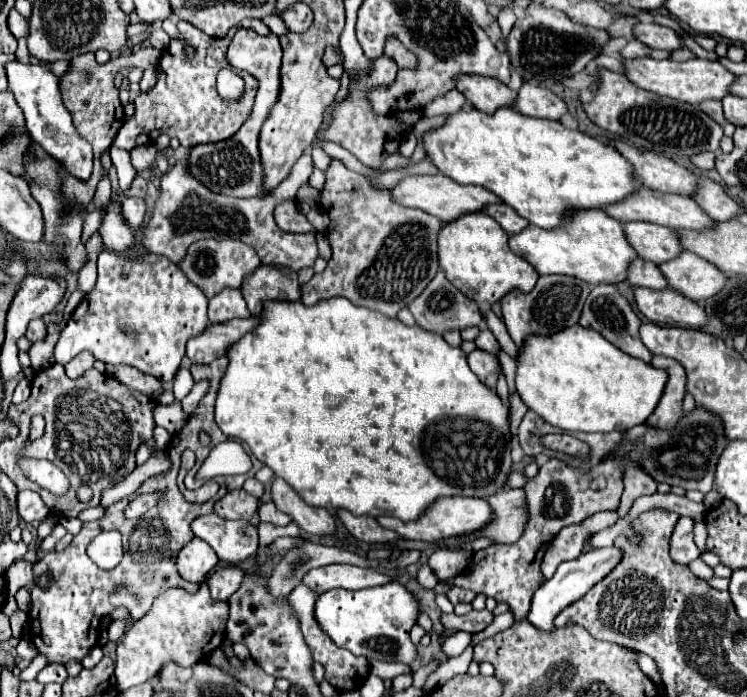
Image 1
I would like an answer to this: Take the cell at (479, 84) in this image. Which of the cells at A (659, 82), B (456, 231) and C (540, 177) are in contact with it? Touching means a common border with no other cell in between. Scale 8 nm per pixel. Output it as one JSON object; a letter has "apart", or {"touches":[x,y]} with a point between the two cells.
{"A":"apart","B":"apart","C":{"touches":[489,112]}}

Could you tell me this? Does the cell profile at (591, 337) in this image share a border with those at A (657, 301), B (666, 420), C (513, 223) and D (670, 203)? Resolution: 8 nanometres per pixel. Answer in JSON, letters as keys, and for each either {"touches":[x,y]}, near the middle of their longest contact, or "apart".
{"A":"apart","B":{"touches":[662,391]},"C":"apart","D":"apart"}

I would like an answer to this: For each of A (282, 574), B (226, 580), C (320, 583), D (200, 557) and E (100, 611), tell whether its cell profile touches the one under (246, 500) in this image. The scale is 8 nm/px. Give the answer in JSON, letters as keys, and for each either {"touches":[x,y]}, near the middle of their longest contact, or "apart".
{"A":"apart","B":"apart","C":"apart","D":"apart","E":{"touches":[224,495]}}

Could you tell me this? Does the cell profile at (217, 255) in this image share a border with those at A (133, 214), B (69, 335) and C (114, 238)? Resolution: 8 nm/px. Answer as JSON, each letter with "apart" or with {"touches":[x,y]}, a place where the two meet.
{"A":"apart","B":{"touches":[192,281]},"C":"apart"}

